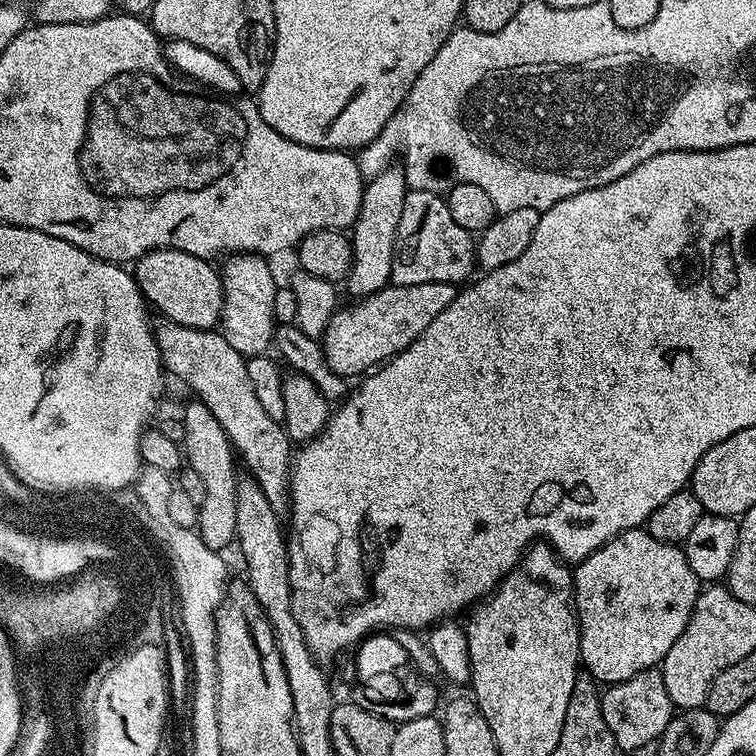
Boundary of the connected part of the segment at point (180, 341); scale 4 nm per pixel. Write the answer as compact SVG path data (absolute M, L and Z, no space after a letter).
M163 318L153 319L151 326L152 337L156 339L167 375L177 376L192 391L191 395L200 400L206 410L214 414L214 418L218 418L218 426L226 430L239 463L248 467L245 468L247 475L262 486L262 494L266 494L273 510L283 513L294 444L284 431L283 423L270 418L270 414L262 410L258 397L254 395L254 386L250 383L246 357L238 354L223 334L211 328L178 326L178 322Z

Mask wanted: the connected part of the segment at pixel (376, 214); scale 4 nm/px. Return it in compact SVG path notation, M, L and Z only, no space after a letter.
M400 166L384 168L365 183L358 218L350 229L352 265L346 277L346 285L349 294L356 296L352 298L363 298L389 287L398 221L402 219L402 202L406 202L409 190L404 169Z

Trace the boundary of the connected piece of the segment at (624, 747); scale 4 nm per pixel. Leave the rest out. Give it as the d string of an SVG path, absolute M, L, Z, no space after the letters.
M659 667L647 668L634 674L634 678L605 687L600 701L602 718L606 718L606 726L610 726L610 734L614 734L614 742L621 753L636 752L647 744L655 745L674 715Z

